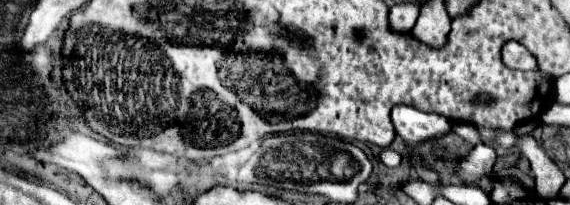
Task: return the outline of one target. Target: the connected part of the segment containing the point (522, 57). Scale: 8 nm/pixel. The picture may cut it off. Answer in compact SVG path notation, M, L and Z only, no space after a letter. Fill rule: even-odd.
M516 41L506 43L501 50L501 57L504 65L511 69L530 71L536 69L536 59Z

